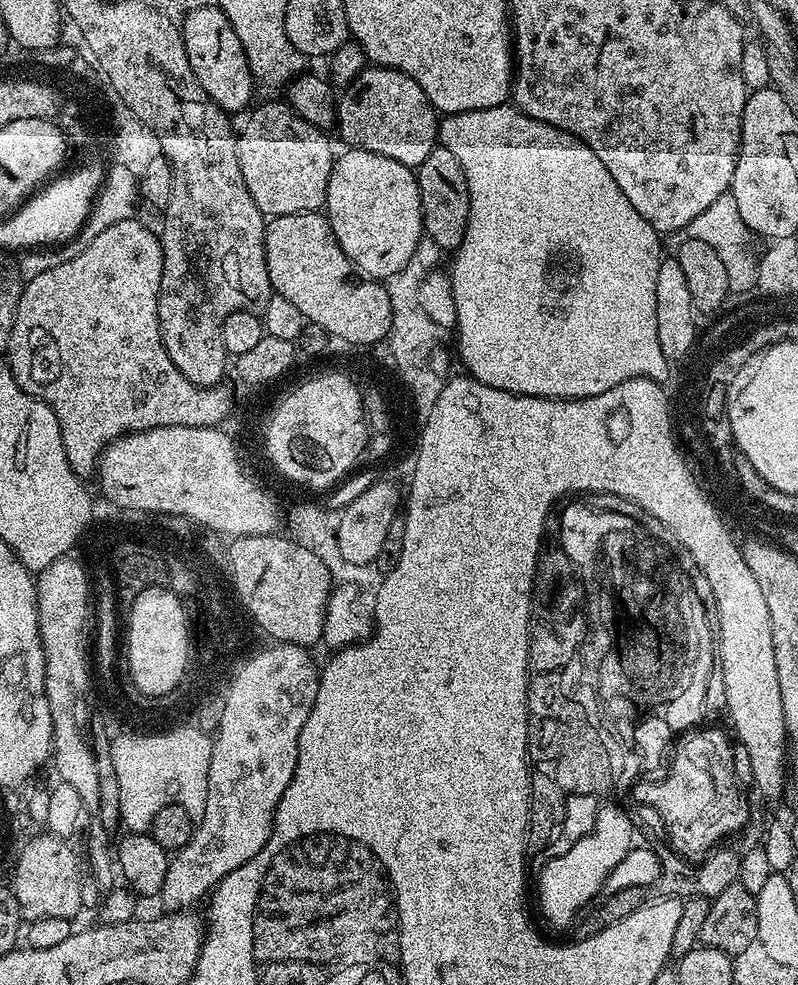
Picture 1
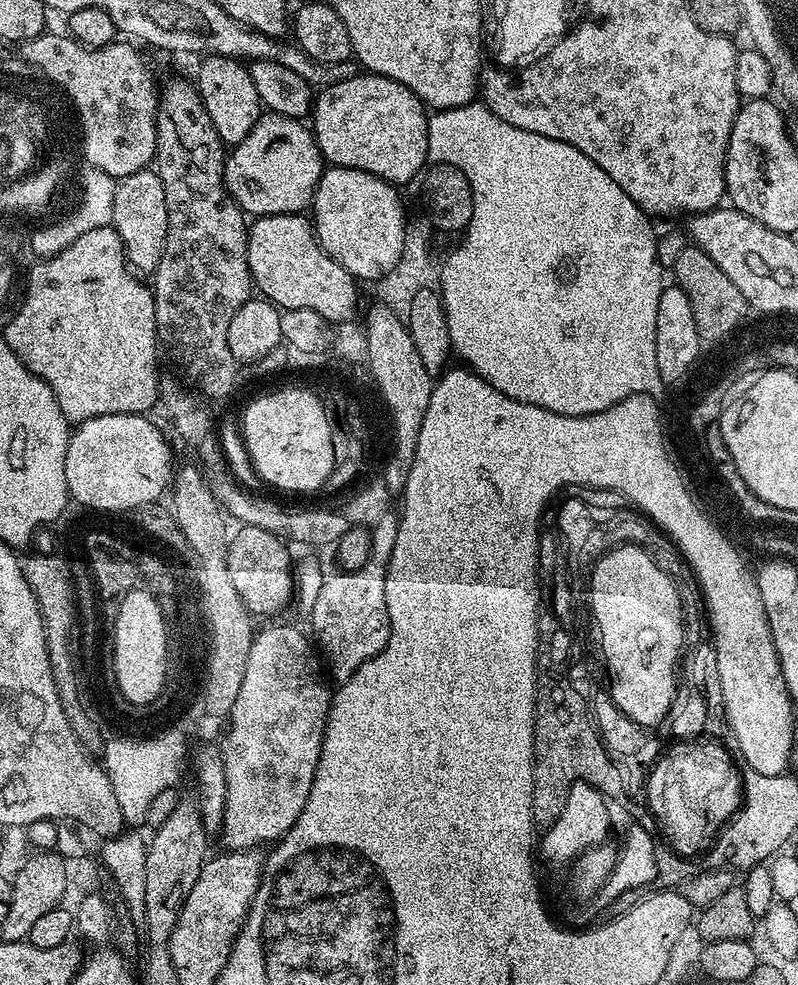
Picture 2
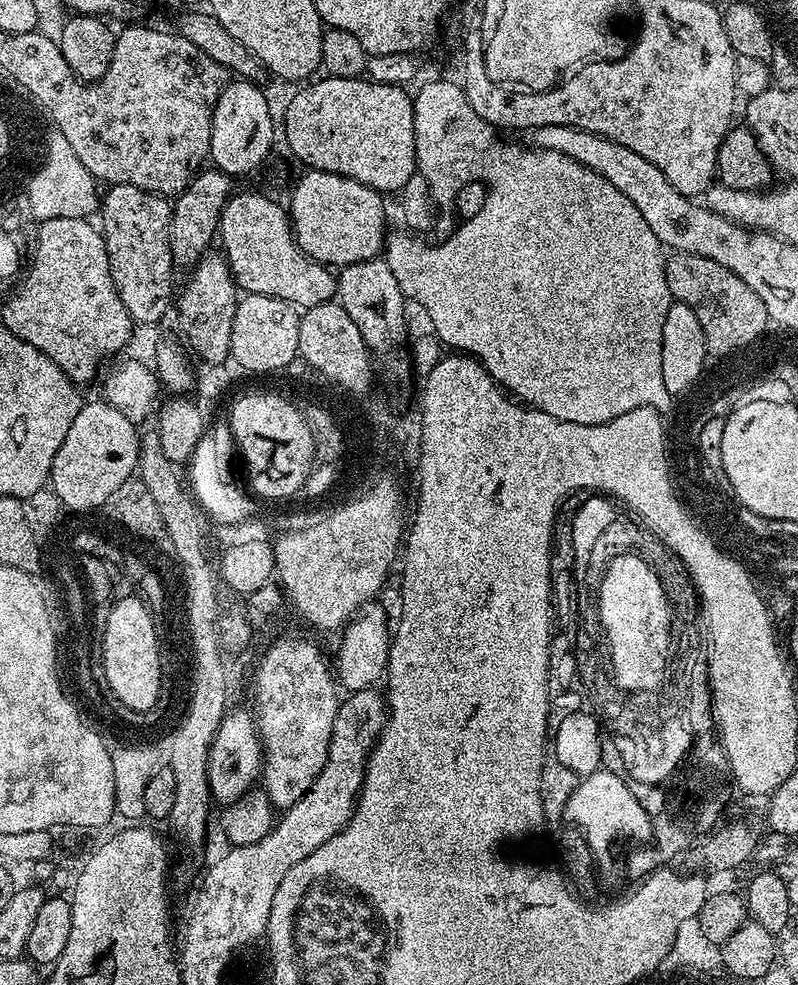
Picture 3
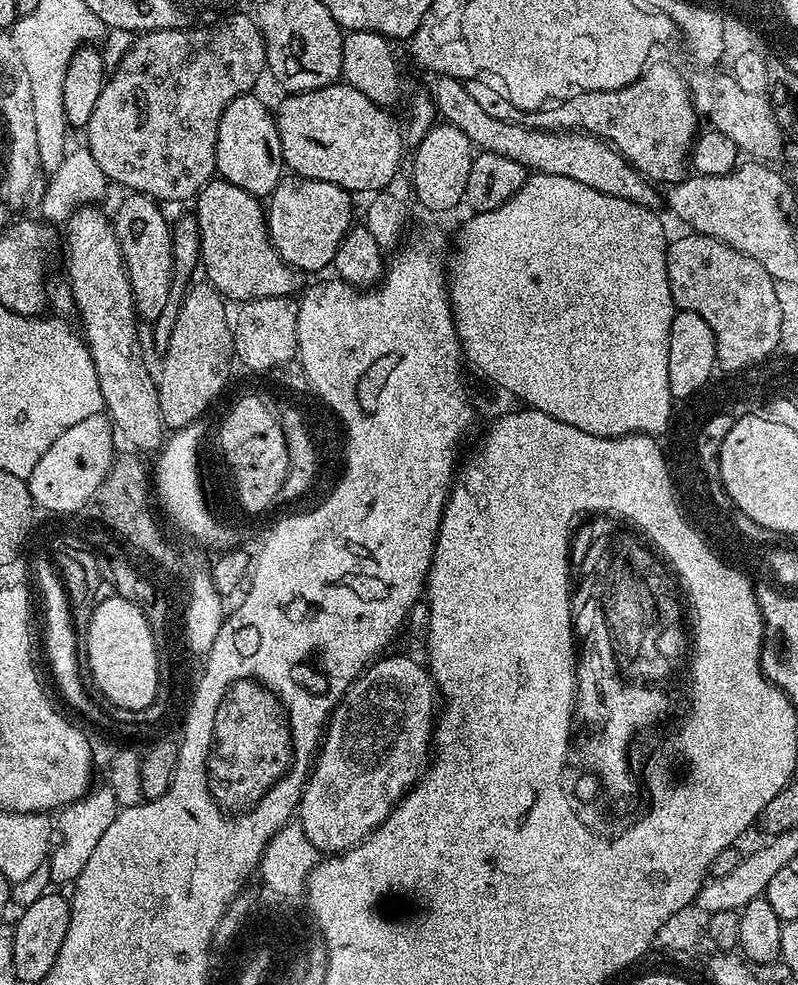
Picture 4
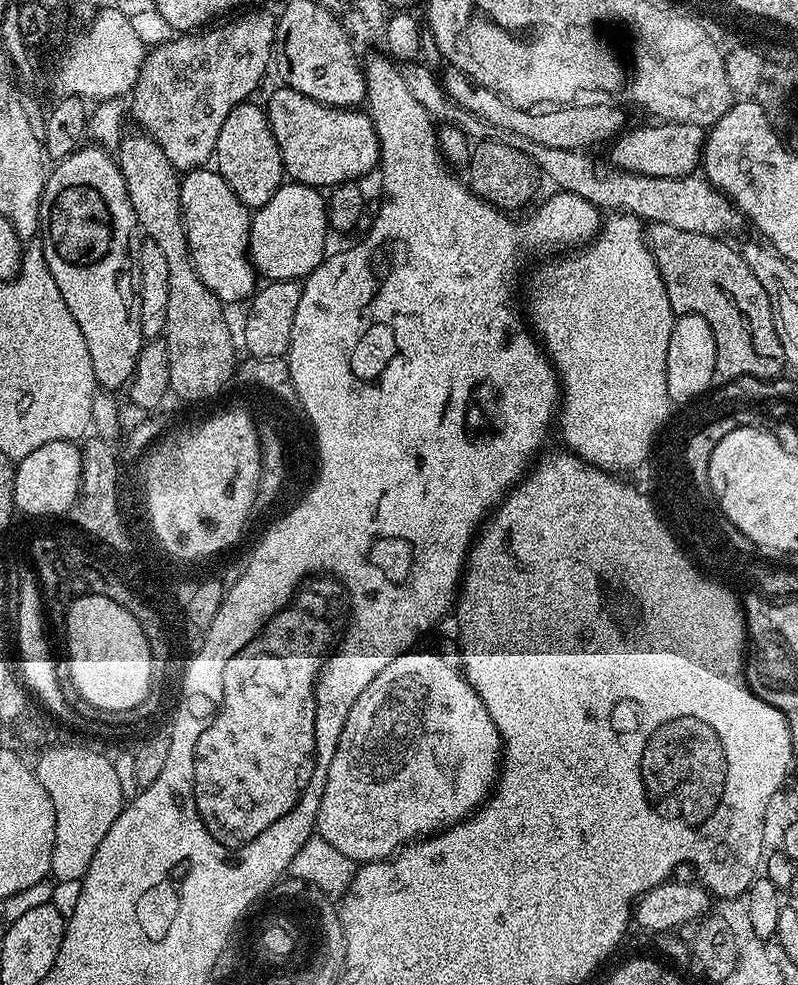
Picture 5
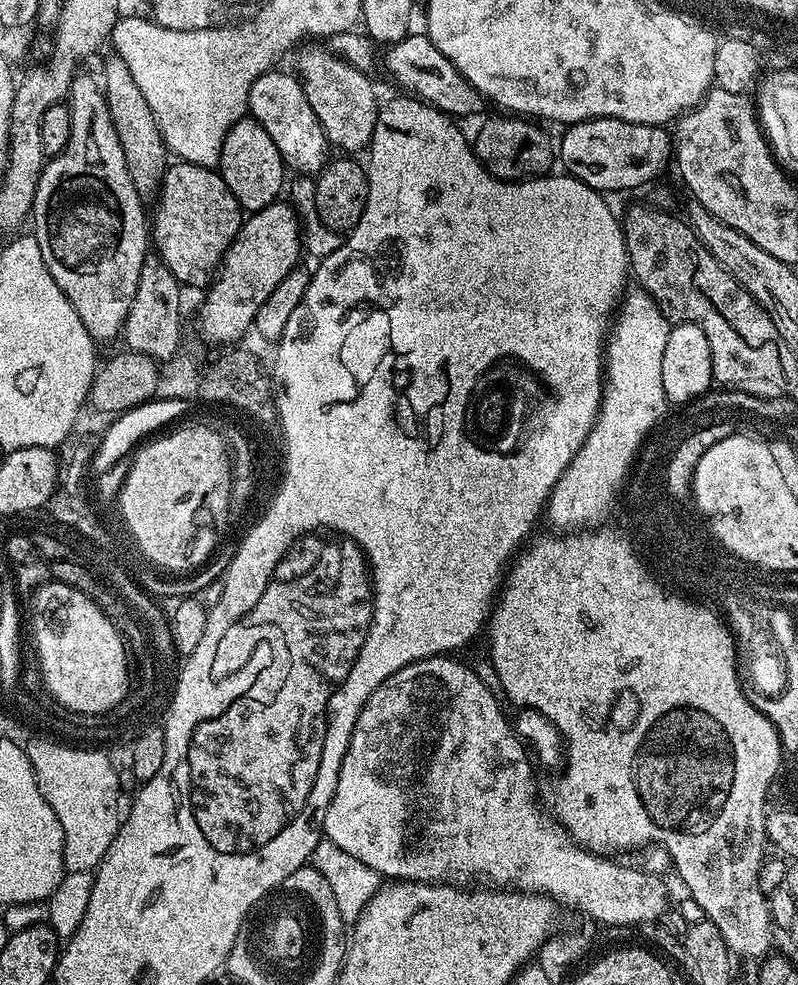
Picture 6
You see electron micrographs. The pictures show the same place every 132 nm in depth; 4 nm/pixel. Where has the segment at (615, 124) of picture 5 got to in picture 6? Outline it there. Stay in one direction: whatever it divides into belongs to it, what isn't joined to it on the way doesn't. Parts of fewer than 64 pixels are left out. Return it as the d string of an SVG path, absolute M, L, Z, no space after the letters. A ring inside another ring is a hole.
M409 34L398 43L391 45L388 52L383 53L382 68L392 75L396 84L401 84L403 91L415 94L426 104L431 104L439 112L445 112L447 116L460 118L459 116L476 116L486 105L486 99L478 89L471 85L462 73L455 68L455 63L446 58L441 50L434 46L434 42L426 34Z

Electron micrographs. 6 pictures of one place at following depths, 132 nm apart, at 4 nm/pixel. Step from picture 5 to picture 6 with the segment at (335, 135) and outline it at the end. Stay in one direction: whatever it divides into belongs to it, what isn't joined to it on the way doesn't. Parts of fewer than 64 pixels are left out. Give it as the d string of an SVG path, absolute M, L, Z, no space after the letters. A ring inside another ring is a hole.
M273 70L259 76L254 82L254 86L250 86L248 111L251 119L258 121L262 126L262 130L266 130L266 134L270 134L274 146L278 146L278 154L284 159L285 165L291 171L293 168L296 174L319 174L323 170L330 159L330 145L322 126L318 122L318 118L314 114L314 110L310 106L310 102L306 98L303 84L293 73L291 76L288 72Z

